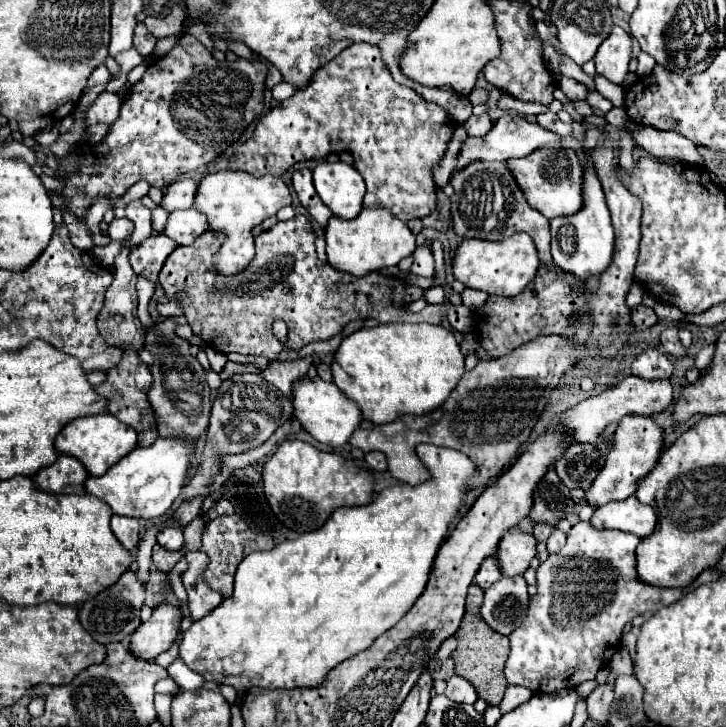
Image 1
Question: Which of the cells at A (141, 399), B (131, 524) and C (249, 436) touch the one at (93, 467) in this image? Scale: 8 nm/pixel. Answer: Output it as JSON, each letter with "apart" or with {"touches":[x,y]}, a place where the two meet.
{"A":{"touches":[124,423]},"B":"apart","C":"apart"}

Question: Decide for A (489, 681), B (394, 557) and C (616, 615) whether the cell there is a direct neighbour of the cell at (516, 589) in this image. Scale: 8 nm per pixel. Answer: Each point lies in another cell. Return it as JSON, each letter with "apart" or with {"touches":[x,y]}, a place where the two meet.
{"A":{"touches":[485,621]},"B":"apart","C":{"touches":[524,618]}}

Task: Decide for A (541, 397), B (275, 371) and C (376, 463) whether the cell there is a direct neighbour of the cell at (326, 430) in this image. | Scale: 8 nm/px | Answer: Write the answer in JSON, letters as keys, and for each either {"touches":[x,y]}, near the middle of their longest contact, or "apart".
{"A":{"touches":[352,434]},"B":{"touches":[294,383]},"C":"apart"}

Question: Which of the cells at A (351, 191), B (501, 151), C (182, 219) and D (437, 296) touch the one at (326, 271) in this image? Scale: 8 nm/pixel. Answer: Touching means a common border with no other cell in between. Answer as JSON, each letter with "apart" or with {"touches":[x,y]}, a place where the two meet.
{"A":"apart","B":"apart","C":{"touches":[194,240]},"D":{"touches":[436,304]}}

